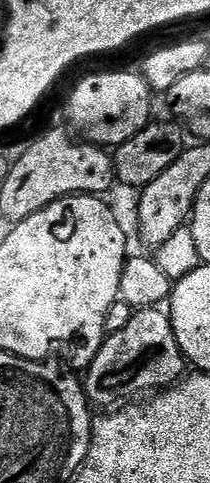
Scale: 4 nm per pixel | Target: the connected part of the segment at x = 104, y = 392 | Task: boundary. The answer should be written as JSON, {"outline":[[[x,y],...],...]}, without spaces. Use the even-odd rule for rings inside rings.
{"outline":[[[163,308],[137,309],[122,331],[105,336],[83,378],[84,396],[97,410],[112,411],[137,400],[139,393],[155,394],[185,376],[186,360],[175,339],[169,314]]]}

